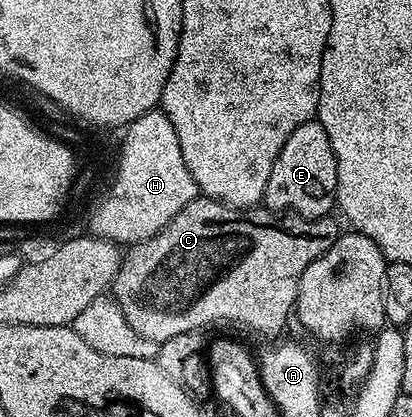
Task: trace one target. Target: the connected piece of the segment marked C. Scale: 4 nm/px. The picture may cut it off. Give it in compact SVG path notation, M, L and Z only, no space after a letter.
M197 196L180 215L173 217L160 232L152 235L152 239L142 241L138 245L129 246L125 250L122 258L122 266L118 268L118 273L114 277L112 286L112 296L115 303L124 311L124 319L128 319L129 325L135 331L140 331L140 335L159 343L172 339L172 335L184 335L184 331L206 331L209 325L218 325L221 321L231 321L234 325L247 325L254 333L263 333L266 337L277 338L282 328L286 325L286 320L291 320L298 304L298 288L300 287L300 275L308 271L308 263L320 259L332 243L340 235L340 228L333 221L333 216L327 215L317 219L299 217L297 215L279 215L265 207L251 207L249 209L236 209L232 205L226 205L223 201L214 201L211 197Z

